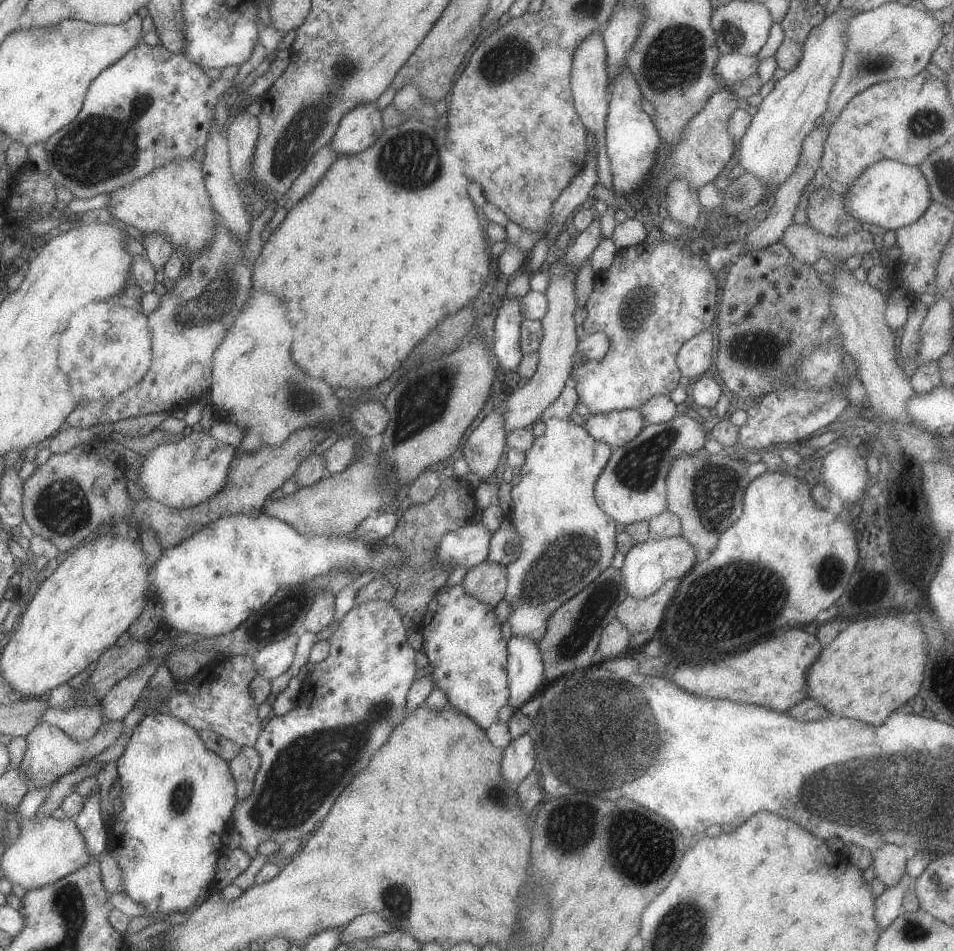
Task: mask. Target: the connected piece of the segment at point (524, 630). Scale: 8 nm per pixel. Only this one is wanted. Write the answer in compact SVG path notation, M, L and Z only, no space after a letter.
M571 376L566 381L566 386L563 388L562 394L552 404L547 406L547 409L540 416L540 420L546 424L547 429L544 435L534 439L534 442L525 450L525 461L521 466L520 482L514 485L511 490L511 497L514 502L509 517L511 518L513 525L516 527L517 533L521 536L521 553L520 556L514 561L507 565L507 591L505 599L511 602L511 612L507 620L512 625L512 632L514 635L524 635L525 637L531 638L533 641L540 641L547 630L547 624L549 618L553 615L553 612L562 606L566 601L569 601L575 594L578 594L585 586L588 586L597 576L600 576L604 570L610 567L612 564L612 558L616 554L616 522L613 518L606 514L596 502L595 499L595 482L600 476L602 470L606 466L606 463L610 460L611 454L613 453L613 446L609 444L597 441L595 438L588 434L588 431L572 421L570 421L570 415L573 412L579 411L577 395L577 382L574 377Z

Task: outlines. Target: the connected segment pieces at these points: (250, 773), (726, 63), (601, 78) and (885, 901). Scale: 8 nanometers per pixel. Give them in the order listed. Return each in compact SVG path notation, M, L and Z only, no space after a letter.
M241 747L240 752L229 761L229 767L237 786L238 801L252 792L260 763L258 751L254 747Z
M721 54L715 73L724 85L730 85L758 74L758 66L760 66L761 61L762 59L758 55Z
M594 31L576 47L572 61L571 91L573 92L575 109L580 115L581 121L585 128L591 130L595 135L599 182L605 187L606 194L610 194L613 192L613 178L606 150L606 119L609 111L610 84L602 32Z
M904 874L896 886L886 887L884 892L877 896L875 919L880 930L886 930L895 918L902 915L904 897L912 885L912 878Z

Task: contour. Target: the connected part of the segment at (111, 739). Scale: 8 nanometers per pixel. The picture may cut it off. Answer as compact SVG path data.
M123 720L108 721L98 729L98 732L92 738L83 741L70 738L68 734L62 732L60 728L52 726L50 723L38 723L36 728L26 736L28 747L19 766L30 779L29 788L42 788L47 784L54 784L54 781L58 780L59 776L61 777L68 772L72 772L74 768L80 767L85 760L91 761L93 756L116 744L119 737L124 735L127 730Z

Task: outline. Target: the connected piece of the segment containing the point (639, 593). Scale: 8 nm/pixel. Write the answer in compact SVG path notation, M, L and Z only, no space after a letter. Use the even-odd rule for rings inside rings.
M682 535L672 538L652 540L634 545L625 555L621 568L622 582L628 595L642 598L655 593L665 582L687 575L696 564L696 552L691 542Z

